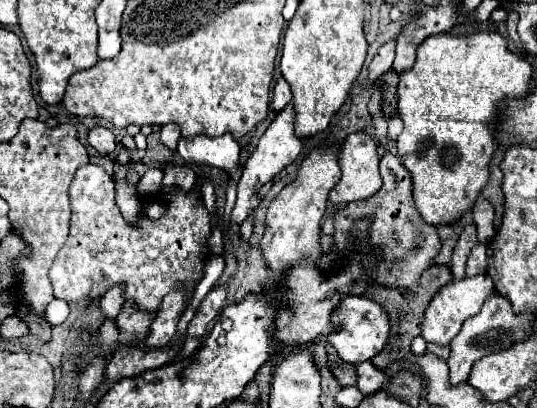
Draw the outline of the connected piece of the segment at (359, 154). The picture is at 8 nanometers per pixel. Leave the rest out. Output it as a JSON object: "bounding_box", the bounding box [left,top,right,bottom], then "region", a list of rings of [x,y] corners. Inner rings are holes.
{"bounding_box":[329,133,381,205],"region":[[[351,133],[343,139],[343,143],[337,149],[339,157],[339,167],[341,167],[341,179],[339,183],[329,191],[329,201],[339,205],[339,203],[353,203],[353,201],[363,201],[373,197],[379,187],[381,187],[381,177],[379,177],[379,157],[377,157],[377,147],[373,143],[373,137],[367,133]]]}

